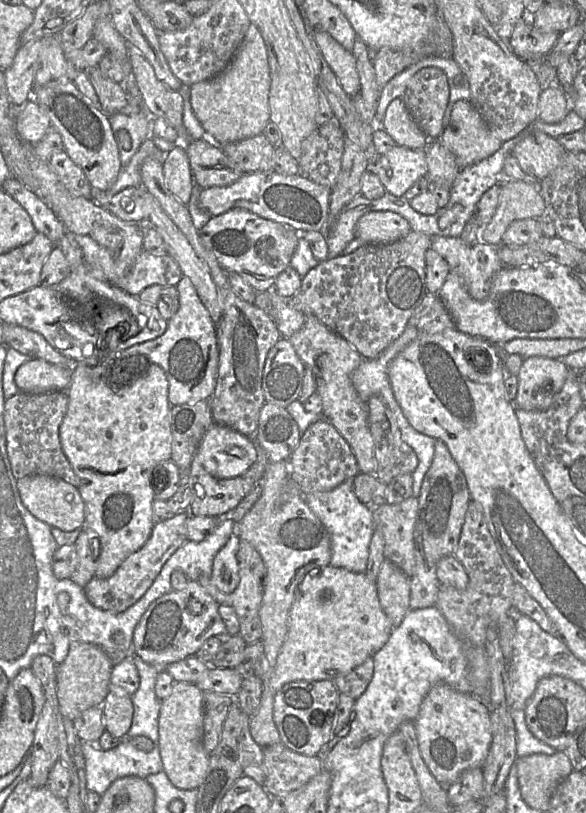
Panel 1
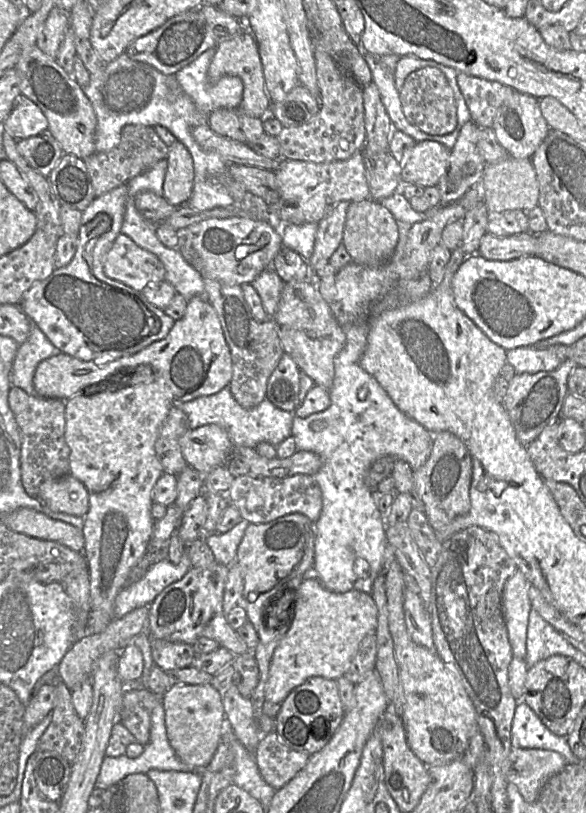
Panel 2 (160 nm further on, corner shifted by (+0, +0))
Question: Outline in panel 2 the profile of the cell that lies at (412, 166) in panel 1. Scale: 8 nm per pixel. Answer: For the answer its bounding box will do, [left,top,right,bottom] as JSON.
[402,141,451,186]

